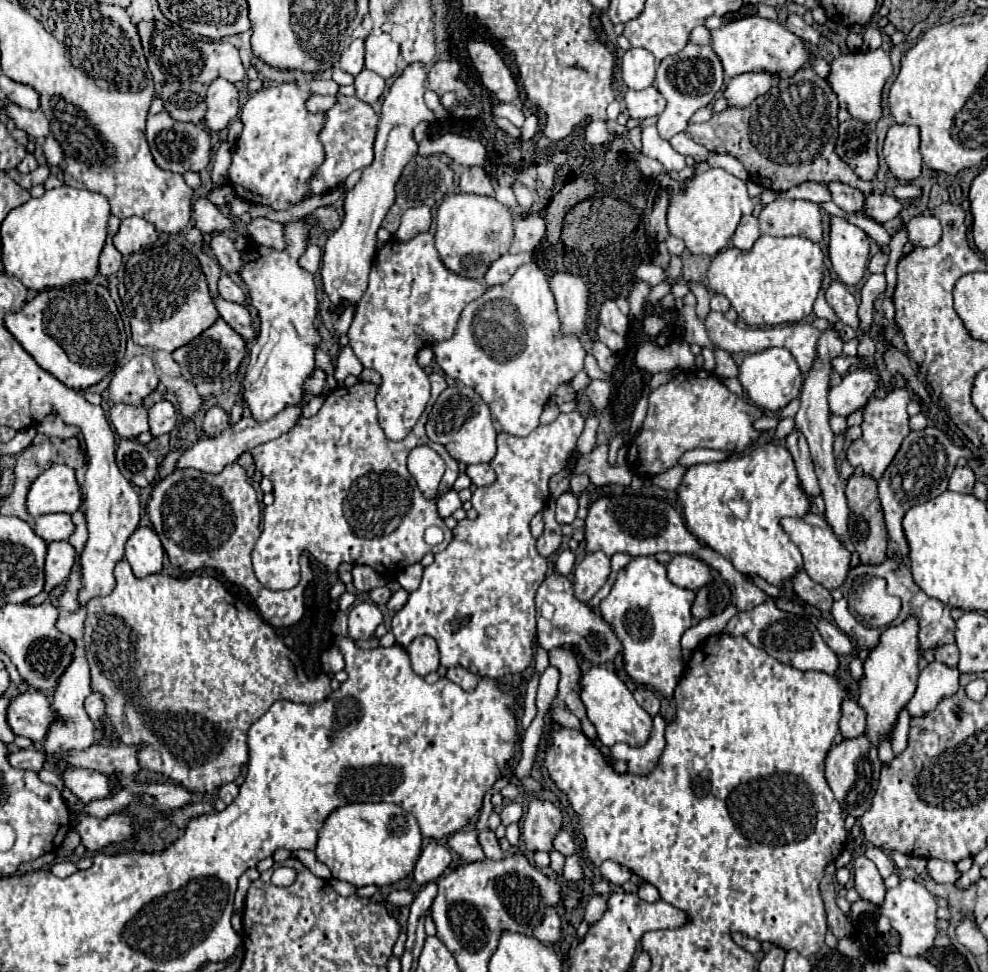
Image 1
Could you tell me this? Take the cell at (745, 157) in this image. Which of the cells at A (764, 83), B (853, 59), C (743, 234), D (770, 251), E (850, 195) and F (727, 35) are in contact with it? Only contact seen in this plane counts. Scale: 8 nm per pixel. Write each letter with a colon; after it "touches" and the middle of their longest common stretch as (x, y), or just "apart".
A: touches (754, 98)
B: touches (833, 92)
C: apart
D: apart
E: touches (849, 186)
F: touches (794, 72)

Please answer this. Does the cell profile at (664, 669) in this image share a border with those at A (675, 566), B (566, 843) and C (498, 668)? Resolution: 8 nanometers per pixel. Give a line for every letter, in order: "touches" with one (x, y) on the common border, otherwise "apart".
A: touches (676, 584)
B: apart
C: apart

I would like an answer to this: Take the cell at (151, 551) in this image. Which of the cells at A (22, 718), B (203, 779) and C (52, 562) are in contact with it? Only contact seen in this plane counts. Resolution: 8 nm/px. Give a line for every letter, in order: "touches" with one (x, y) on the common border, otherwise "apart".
A: apart
B: touches (140, 576)
C: apart

